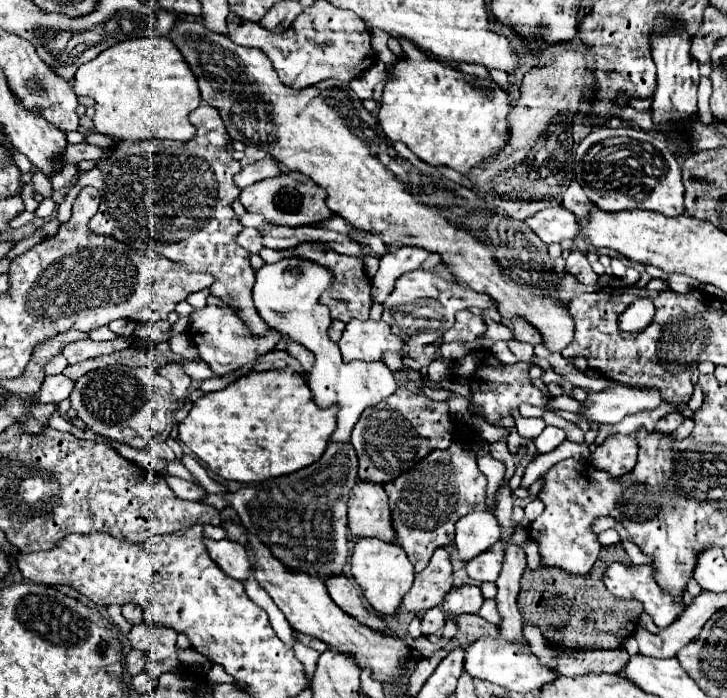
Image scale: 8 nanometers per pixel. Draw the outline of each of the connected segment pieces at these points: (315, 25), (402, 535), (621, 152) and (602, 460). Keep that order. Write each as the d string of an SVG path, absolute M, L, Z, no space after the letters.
M316 1L312 7L304 9L298 15L296 23L280 35L272 35L258 23L248 23L244 19L236 19L236 15L230 15L228 37L236 45L256 47L264 51L272 61L272 67L276 69L280 81L292 89L306 89L324 79L340 79L342 83L350 83L350 79L362 75L374 65L370 31L366 23L356 13L336 9L324 1Z
M452 443L448 451L432 451L408 473L386 483L384 491L390 499L396 543L404 547L416 573L428 565L432 551L454 541L454 523L460 515L486 509L486 475L476 465L476 453L462 443Z
M628 127L592 129L592 133L576 149L574 177L582 185L586 197L602 211L616 213L630 209L646 209L646 211L658 211L666 217L676 217L684 213L684 185L682 185L680 165L672 155L672 151L668 151L668 143L660 133L646 133L642 129L628 129Z
M614 434L597 446L590 461L594 467L618 479L634 469L636 455L638 455L638 441L634 436Z

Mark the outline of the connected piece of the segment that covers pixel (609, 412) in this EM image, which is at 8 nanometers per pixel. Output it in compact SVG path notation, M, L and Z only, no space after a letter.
M612 383L612 385L616 387L610 387L608 391L602 393L590 393L582 403L582 409L572 417L572 423L584 419L596 425L612 425L612 423L620 423L626 415L646 409L650 411L662 403L656 391L620 387L620 383Z

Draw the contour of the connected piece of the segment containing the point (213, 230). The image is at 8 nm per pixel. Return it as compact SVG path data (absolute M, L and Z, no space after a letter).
M202 105L190 113L190 123L196 127L196 137L186 143L162 141L162 139L146 139L146 141L120 141L114 145L106 159L98 161L94 169L78 173L76 185L70 189L62 205L58 207L58 221L66 223L70 219L72 203L78 197L80 189L92 185L100 191L100 209L90 219L88 227L96 235L110 235L122 243L128 243L134 249L146 249L162 253L164 257L188 267L188 271L208 271L216 275L214 287L210 293L224 301L228 307L236 309L240 319L250 327L252 337L264 337L268 325L256 315L252 303L252 287L254 287L254 271L250 267L250 253L238 247L236 235L242 231L242 223L238 223L236 213L232 211L232 201L238 199L240 189L234 185L234 175L242 169L240 163L232 157L234 149L230 145L230 135L214 107Z

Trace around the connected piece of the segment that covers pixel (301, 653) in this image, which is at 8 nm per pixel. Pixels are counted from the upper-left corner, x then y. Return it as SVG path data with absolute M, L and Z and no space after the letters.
M294 631L294 651L296 651L296 657L304 663L306 671L308 671L308 677L312 677L312 671L316 671L316 659L320 657L318 651L310 649L310 647L304 647L298 637L296 637L296 631Z

